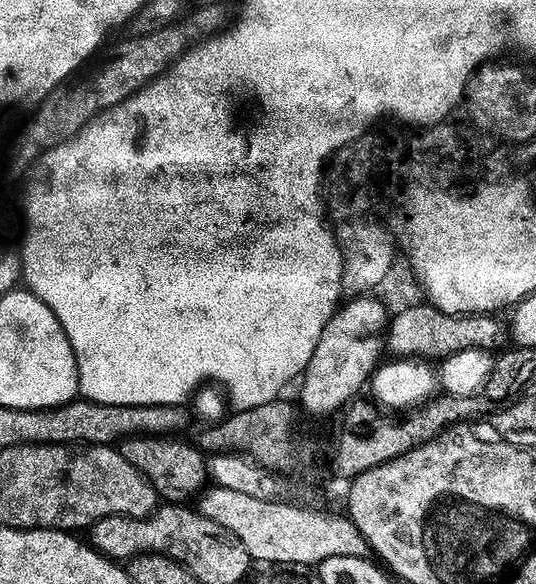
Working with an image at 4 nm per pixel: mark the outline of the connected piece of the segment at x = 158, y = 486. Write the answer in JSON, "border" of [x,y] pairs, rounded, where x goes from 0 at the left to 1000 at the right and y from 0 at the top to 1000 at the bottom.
{"border":[[[257,745],[228,752],[218,764],[228,784],[272,817],[299,854],[319,863],[343,861],[341,856],[360,848],[366,851],[381,837],[381,825],[386,825],[382,795],[371,788],[375,777],[368,764],[354,755],[349,759],[334,753]]]}

